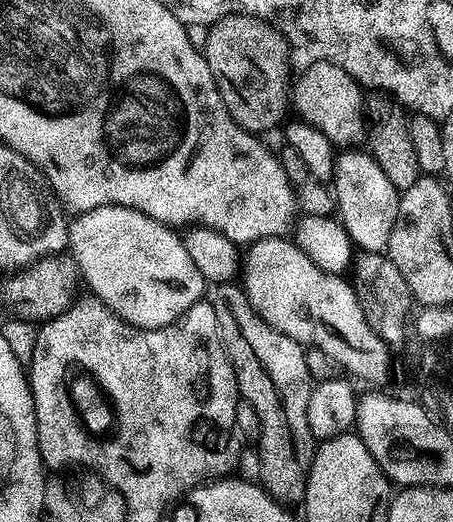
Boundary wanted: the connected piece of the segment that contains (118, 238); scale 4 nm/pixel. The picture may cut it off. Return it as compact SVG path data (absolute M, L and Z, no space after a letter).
M102 207L101 209L93 209L92 211L84 211L76 214L70 220L67 228L67 245L69 254L75 258L79 266L82 282L85 284L94 298L100 301L111 311L115 311L127 323L133 324L134 327L143 327L145 330L154 327L164 327L173 321L177 321L185 313L185 309L189 309L193 304L200 302L205 295L205 281L201 277L201 269L197 269L197 265L193 265L193 260L189 258L189 253L185 253L185 245L182 238L178 234L174 235L172 228L165 223L158 223L153 217L149 217L145 213L141 213L137 209L129 209L128 207Z

